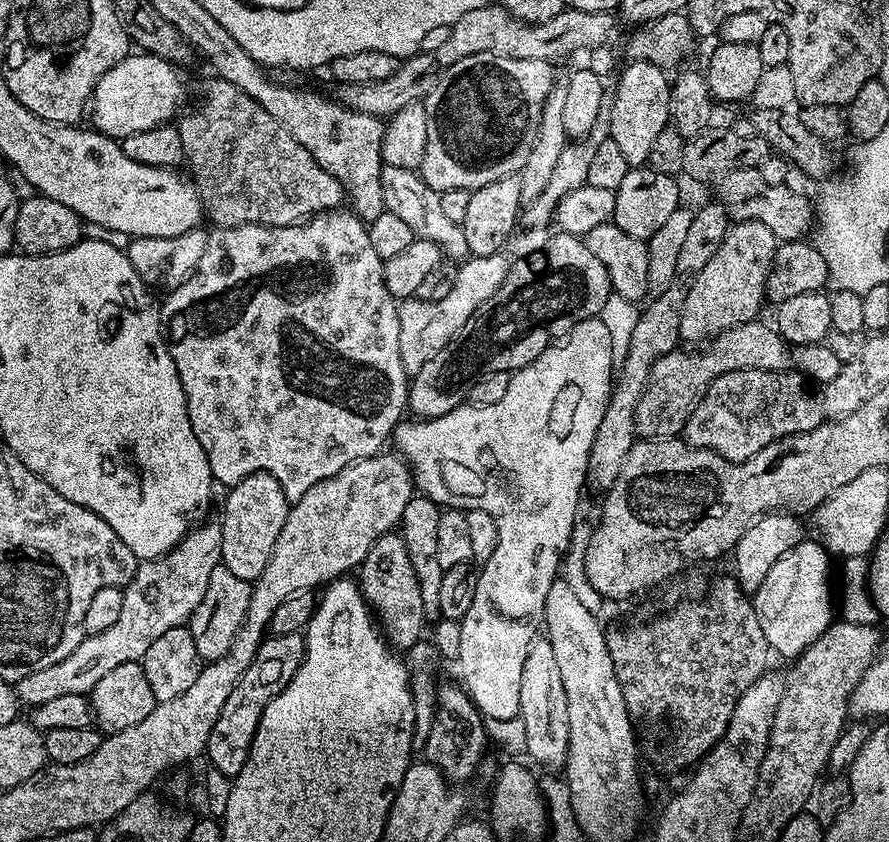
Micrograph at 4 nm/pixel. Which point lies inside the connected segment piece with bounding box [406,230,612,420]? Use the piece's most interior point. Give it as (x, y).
(542, 297)

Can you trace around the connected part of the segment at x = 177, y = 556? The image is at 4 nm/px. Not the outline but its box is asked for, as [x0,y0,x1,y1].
[15,523,222,706]

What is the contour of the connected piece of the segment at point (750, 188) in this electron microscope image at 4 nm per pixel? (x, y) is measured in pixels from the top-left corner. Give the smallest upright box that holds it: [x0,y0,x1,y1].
[719,168,814,241]

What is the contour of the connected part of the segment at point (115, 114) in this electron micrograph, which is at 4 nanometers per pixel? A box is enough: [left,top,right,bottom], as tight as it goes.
[90,54,184,142]

